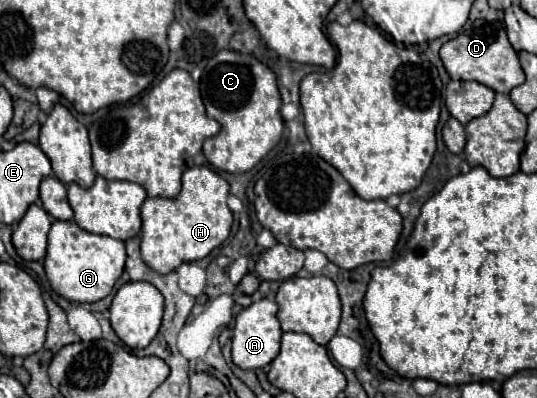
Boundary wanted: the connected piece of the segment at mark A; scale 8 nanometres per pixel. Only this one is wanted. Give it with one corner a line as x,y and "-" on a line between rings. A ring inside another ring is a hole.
261,298
253,302
249,308
243,308
235,318
233,328
233,362
243,370
255,370
267,366
279,354
279,340
281,340
281,322
277,318
279,306
269,298

